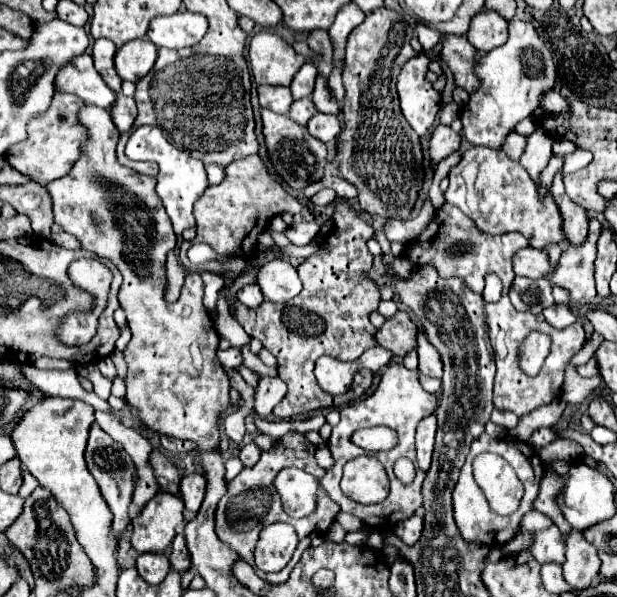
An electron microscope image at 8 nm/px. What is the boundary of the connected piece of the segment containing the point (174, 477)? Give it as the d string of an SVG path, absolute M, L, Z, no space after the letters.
M153 450L151 466L155 470L155 476L157 476L157 482L159 482L161 490L177 494L179 492L179 480L181 480L179 468L175 464L171 464L169 458L159 450Z

